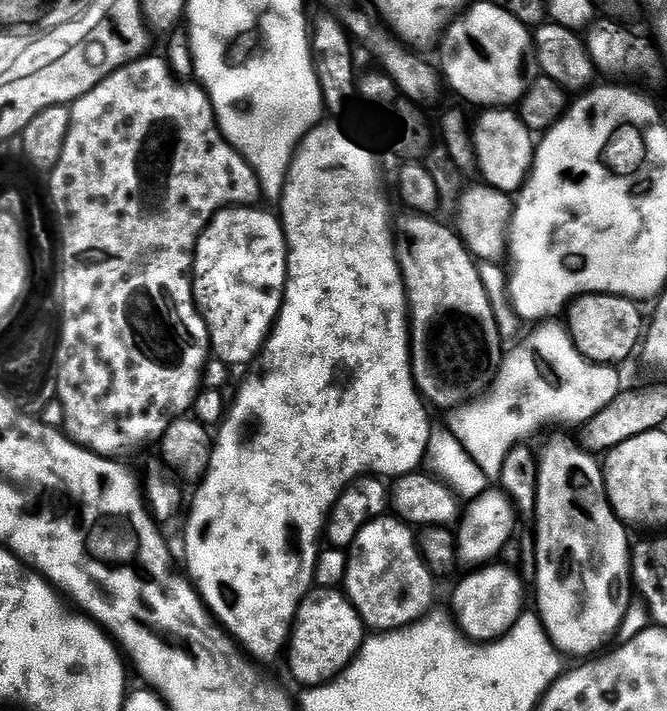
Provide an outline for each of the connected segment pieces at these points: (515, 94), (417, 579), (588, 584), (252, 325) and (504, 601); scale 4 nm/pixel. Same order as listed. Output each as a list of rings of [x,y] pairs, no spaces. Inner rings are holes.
[[[494,2],[476,4],[469,12],[461,11],[461,16],[451,21],[443,29],[440,44],[440,64],[443,79],[461,96],[472,104],[480,106],[512,106],[524,99],[524,59],[529,59],[532,48],[532,32],[529,25],[524,24],[514,14],[502,10]]]
[[[385,514],[369,520],[352,547],[347,549],[348,565],[343,591],[364,619],[365,629],[373,633],[393,632],[423,620],[433,611],[437,577],[424,558],[421,541],[413,525],[395,514]]]
[[[552,436],[544,453],[539,453],[538,463],[540,477],[534,513],[537,578],[534,586],[538,590],[543,631],[561,653],[588,658],[599,653],[605,647],[603,644],[623,626],[632,596],[634,600],[629,529],[616,516],[608,500],[601,461],[587,447],[579,448],[568,436]]]
[[[229,206],[220,209],[214,219],[204,228],[200,240],[196,243],[196,258],[192,261],[192,297],[196,299],[196,306],[200,309],[202,318],[208,327],[208,342],[215,359],[222,363],[235,366],[235,364],[251,365],[264,351],[264,343],[268,340],[268,333],[280,314],[280,308],[284,304],[284,287],[288,281],[288,239],[284,237],[283,223],[275,211],[263,212],[260,206]]]
[[[500,562],[477,567],[452,592],[454,619],[461,632],[470,640],[491,642],[507,637],[520,620],[524,608],[526,585],[515,567],[503,568]],[[456,611],[456,612],[455,612]]]

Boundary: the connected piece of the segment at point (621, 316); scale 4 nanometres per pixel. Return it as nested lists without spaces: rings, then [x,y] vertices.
[[[593,294],[579,296],[566,309],[566,327],[572,333],[580,353],[598,364],[620,366],[620,363],[639,349],[646,331],[646,316],[640,313],[641,305],[629,296]]]

